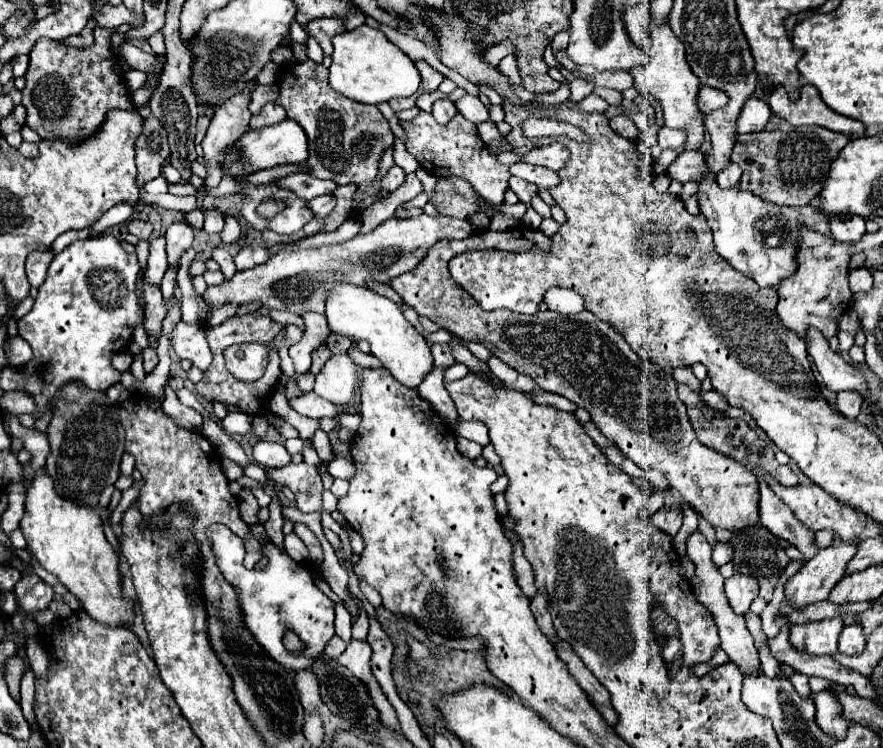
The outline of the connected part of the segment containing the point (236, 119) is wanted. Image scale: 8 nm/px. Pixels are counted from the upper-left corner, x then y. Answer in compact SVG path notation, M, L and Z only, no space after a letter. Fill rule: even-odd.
M251 87L243 91L243 95L231 97L219 111L213 113L211 125L207 129L207 135L203 139L203 151L205 151L205 185L207 187L217 187L223 173L219 171L225 155L229 153L229 147L239 139L243 133L249 131L249 119L251 113L247 109L247 95Z

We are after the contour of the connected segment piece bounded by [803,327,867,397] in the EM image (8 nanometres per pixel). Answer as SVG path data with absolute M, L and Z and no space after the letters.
M809 327L805 333L805 345L807 353L813 359L815 367L819 369L823 383L831 391L859 391L863 397L867 397L867 383L861 377L861 373L849 365L839 353L831 351L827 339L819 333L819 329Z

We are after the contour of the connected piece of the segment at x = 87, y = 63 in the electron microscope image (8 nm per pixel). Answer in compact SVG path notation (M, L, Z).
M41 37L39 43L35 43L35 47L31 49L29 59L31 59L29 69L25 73L27 85L25 85L25 93L21 91L21 95L23 95L23 103L27 109L27 127L31 127L41 139L49 139L49 141L59 139L67 145L79 145L99 131L99 127L103 125L111 109L133 107L129 89L119 69L119 57L109 47L101 47L93 43L87 49L79 49L79 47L63 45L49 37Z

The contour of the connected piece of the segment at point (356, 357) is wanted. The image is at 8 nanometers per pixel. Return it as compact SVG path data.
M353 341L351 347L348 350L350 357L355 361L355 363L362 368L373 368L379 369L383 368L382 363L372 354L364 354L358 350L358 342Z

